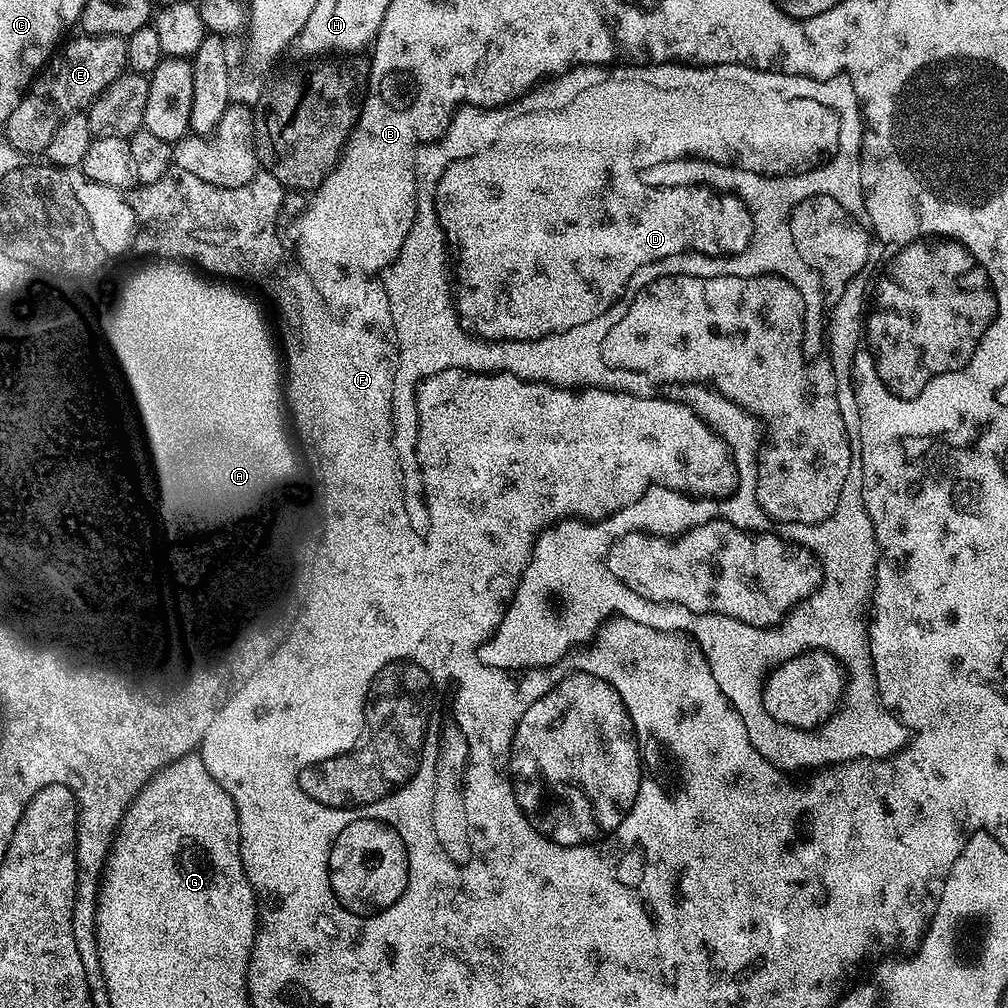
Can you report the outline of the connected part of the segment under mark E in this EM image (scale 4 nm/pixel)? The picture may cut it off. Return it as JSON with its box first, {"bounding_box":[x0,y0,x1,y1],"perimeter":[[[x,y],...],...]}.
{"bounding_box":[2,34,128,153],"perimeter":[[[76,34],[70,40],[40,69],[18,106],[14,106],[14,114],[2,125],[3,139],[19,152],[47,153],[50,138],[54,138],[62,122],[75,112],[84,112],[128,68],[125,37]]]}

